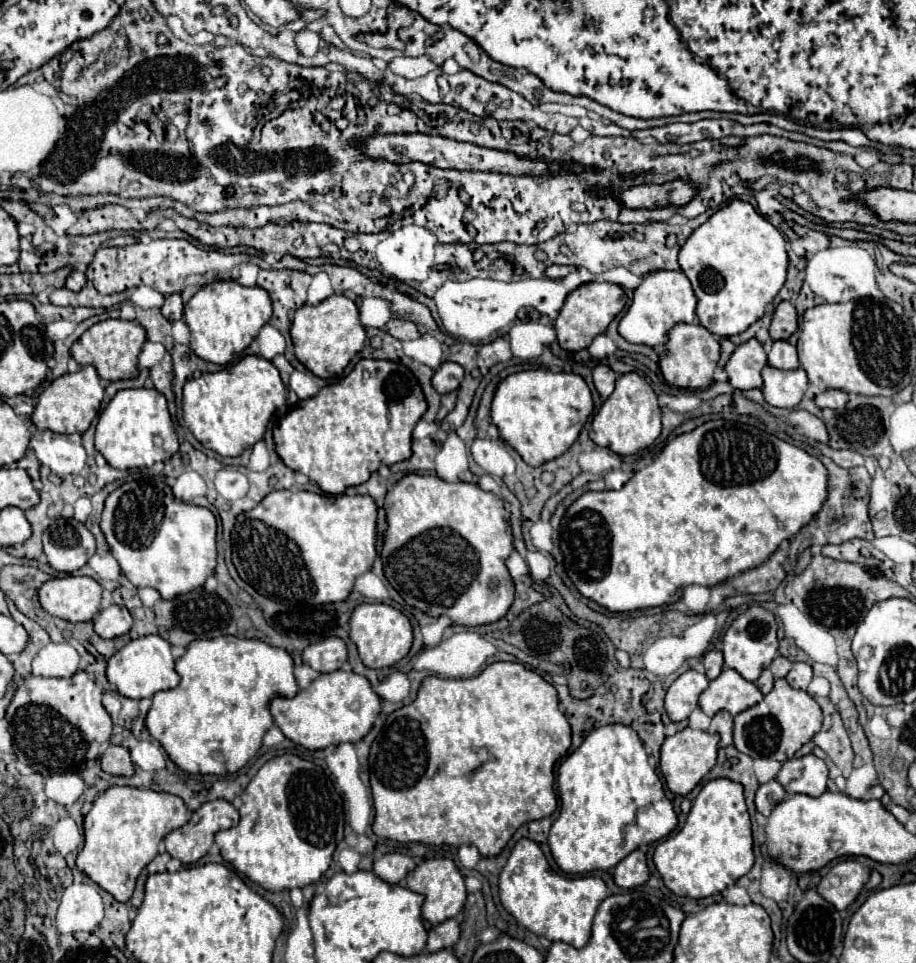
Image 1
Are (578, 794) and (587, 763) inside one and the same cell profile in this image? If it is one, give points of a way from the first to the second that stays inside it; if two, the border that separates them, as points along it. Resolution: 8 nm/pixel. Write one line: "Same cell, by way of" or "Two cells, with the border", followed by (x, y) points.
Same cell, by way of (579, 777)

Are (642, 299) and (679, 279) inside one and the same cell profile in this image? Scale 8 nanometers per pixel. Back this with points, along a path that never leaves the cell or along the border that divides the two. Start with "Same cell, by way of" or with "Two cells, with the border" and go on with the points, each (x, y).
Same cell, by way of (658, 306)

